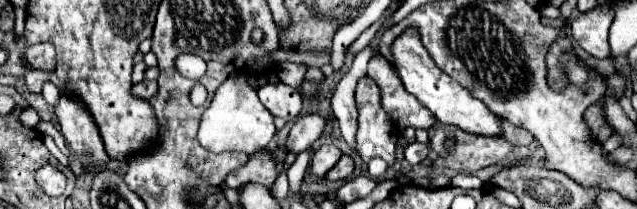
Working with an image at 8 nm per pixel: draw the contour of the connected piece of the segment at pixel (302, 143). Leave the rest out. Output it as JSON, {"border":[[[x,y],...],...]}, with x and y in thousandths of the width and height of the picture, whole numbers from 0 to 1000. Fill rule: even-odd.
{"border":[[[502,545],[471,555],[455,622],[455,651],[452,651],[452,679],[449,679],[452,718],[462,727],[462,737],[477,727],[484,699],[490,699],[502,660],[509,603],[512,603],[512,584]]]}

